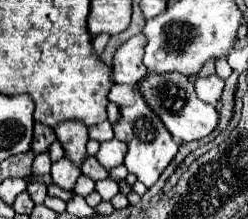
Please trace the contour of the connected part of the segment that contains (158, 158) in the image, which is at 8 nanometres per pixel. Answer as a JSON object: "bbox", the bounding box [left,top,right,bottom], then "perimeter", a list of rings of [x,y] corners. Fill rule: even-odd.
{"bbox":[114,92,178,188],"perimeter":[[[136,92],[136,102],[132,106],[122,108],[122,120],[114,126],[114,138],[128,146],[128,154],[124,158],[124,166],[128,168],[128,172],[134,174],[138,182],[142,182],[148,188],[158,180],[158,176],[164,172],[164,168],[178,152],[178,144],[164,128],[164,124],[158,120],[158,116],[154,116],[154,112],[146,108],[146,102],[142,100],[140,92]]]}

